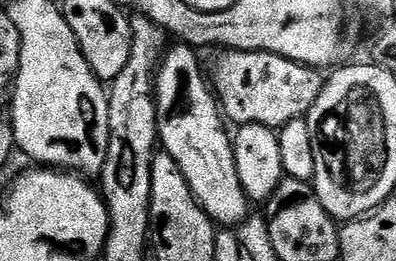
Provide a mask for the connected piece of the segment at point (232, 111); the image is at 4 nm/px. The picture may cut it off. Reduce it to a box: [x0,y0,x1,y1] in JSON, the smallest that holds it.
[210,49,326,131]

